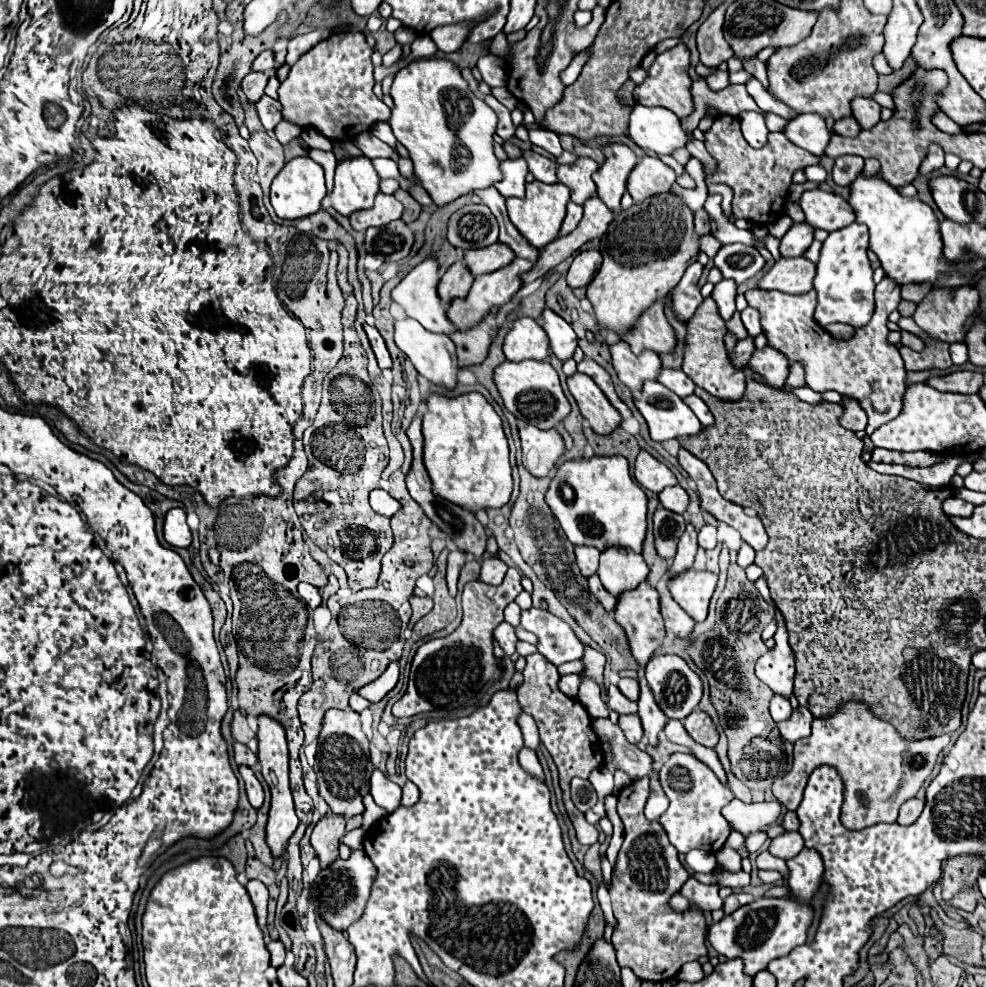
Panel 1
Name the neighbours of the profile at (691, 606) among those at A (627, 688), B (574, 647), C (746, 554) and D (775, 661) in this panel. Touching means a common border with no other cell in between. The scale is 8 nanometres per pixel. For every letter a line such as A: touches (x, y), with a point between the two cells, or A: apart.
A: apart
B: apart
C: apart
D: apart

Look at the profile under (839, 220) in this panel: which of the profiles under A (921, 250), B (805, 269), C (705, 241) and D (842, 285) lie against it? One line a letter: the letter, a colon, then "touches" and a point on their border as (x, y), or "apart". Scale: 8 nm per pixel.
A: touches (852, 209)
B: apart
C: apart
D: touches (843, 227)

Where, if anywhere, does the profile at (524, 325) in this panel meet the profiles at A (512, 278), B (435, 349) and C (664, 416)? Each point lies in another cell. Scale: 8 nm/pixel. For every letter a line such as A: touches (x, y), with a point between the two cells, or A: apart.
A: apart
B: apart
C: apart

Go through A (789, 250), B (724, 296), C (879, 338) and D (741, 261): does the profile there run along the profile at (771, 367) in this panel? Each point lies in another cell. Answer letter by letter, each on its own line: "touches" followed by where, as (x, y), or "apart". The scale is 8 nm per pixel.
A: apart
B: apart
C: touches (780, 351)
D: apart

